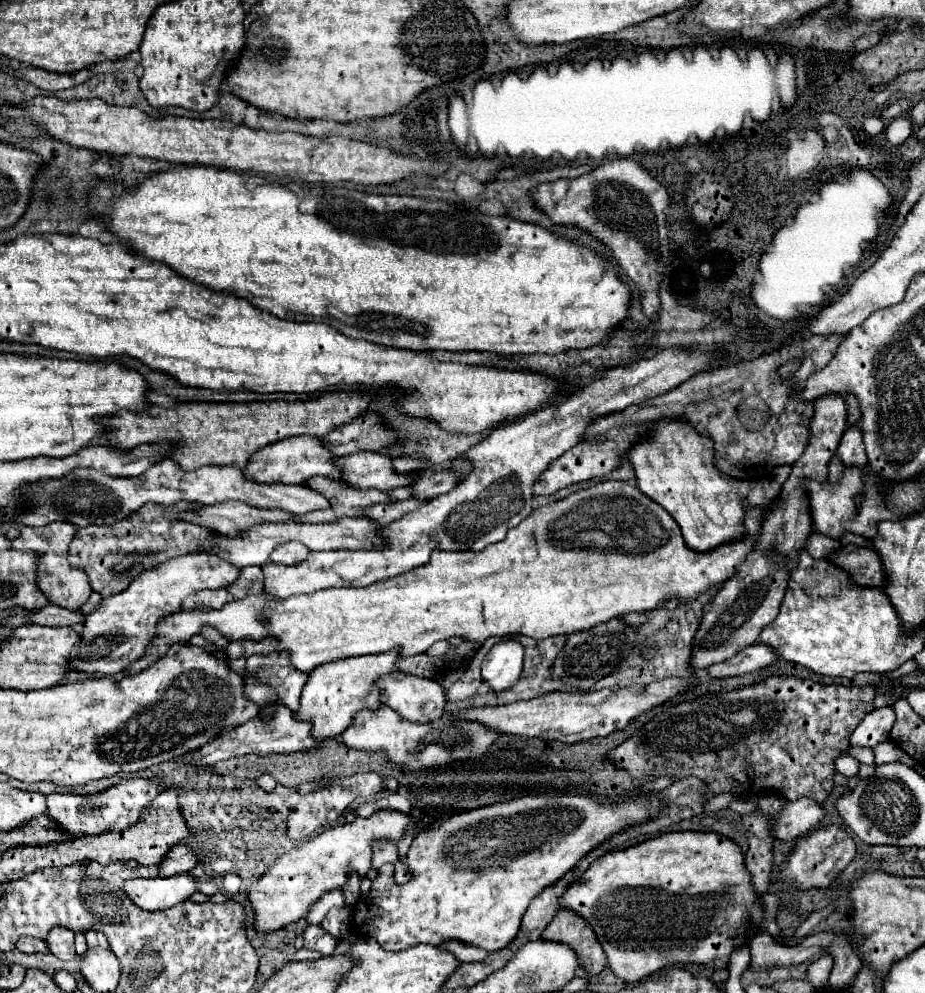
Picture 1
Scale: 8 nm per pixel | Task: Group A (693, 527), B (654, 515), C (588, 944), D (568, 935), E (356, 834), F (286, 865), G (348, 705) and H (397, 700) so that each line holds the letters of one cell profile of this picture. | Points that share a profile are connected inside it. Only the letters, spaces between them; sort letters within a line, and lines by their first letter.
A
B
C D
E F
G
H

